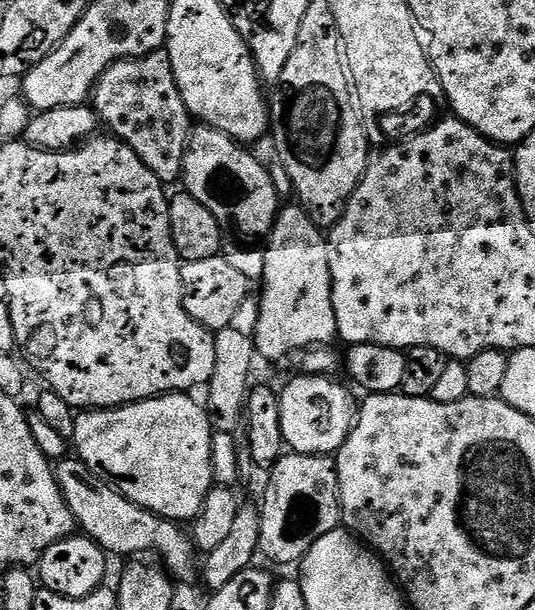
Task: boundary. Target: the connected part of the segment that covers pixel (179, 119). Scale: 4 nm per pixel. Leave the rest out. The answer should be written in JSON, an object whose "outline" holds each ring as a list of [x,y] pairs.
{"outline":[[[165,51],[149,53],[146,57],[127,57],[124,61],[112,62],[94,84],[92,108],[99,122],[103,126],[107,125],[110,128],[107,130],[113,136],[125,141],[132,151],[136,151],[136,155],[146,164],[148,171],[152,171],[152,175],[156,175],[156,179],[160,179],[163,186],[170,187],[173,181],[182,181],[186,148],[192,132],[192,118],[180,95],[176,75],[170,66],[170,57]]]}

